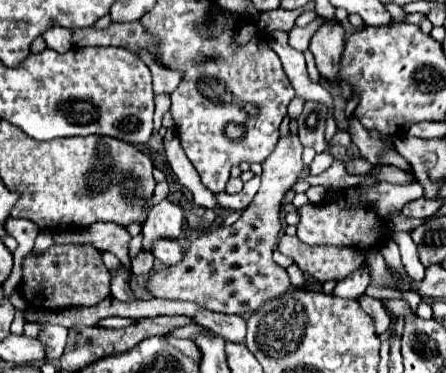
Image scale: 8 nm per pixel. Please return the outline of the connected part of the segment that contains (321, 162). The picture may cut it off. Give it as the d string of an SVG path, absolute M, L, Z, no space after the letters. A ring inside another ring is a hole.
M328 151L318 153L318 155L314 157L312 165L310 165L310 173L312 173L312 175L320 175L320 173L324 173L330 165L332 165L332 155L330 155Z

